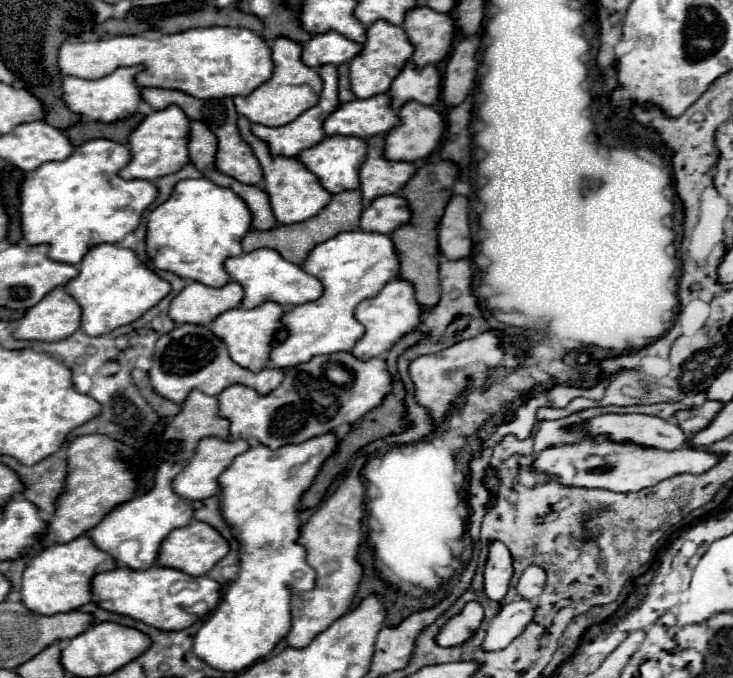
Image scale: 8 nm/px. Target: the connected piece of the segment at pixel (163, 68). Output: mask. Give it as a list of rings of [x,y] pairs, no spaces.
[[[214,26],[214,28],[194,28],[178,34],[166,34],[160,40],[148,40],[146,36],[104,36],[96,37],[93,33],[84,33],[72,40],[66,40],[58,52],[58,66],[64,74],[70,76],[80,76],[80,78],[102,78],[112,74],[116,68],[122,66],[136,66],[144,64],[146,70],[136,76],[138,86],[158,86],[158,88],[172,88],[186,92],[196,98],[224,98],[224,96],[248,96],[252,94],[260,84],[264,84],[274,70],[272,62],[272,52],[266,40],[248,30],[248,28],[224,28],[224,26]]]

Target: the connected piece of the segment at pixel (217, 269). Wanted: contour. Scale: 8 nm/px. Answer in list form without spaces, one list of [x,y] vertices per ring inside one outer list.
[[[182,180],[172,196],[156,206],[148,216],[146,250],[154,266],[178,274],[184,280],[196,280],[204,286],[222,288],[230,282],[224,260],[242,254],[242,238],[252,228],[252,214],[236,192],[212,184],[210,180]]]

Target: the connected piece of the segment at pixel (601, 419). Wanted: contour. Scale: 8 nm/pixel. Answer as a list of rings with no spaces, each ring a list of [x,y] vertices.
[[[602,414],[588,422],[590,436],[610,434],[616,442],[634,442],[640,446],[676,450],[688,442],[688,434],[670,420],[646,414]]]

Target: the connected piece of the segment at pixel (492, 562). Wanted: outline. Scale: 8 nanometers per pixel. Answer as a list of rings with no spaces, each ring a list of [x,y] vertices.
[[[490,542],[490,554],[484,568],[484,588],[490,600],[502,600],[514,574],[514,560],[502,542]]]

